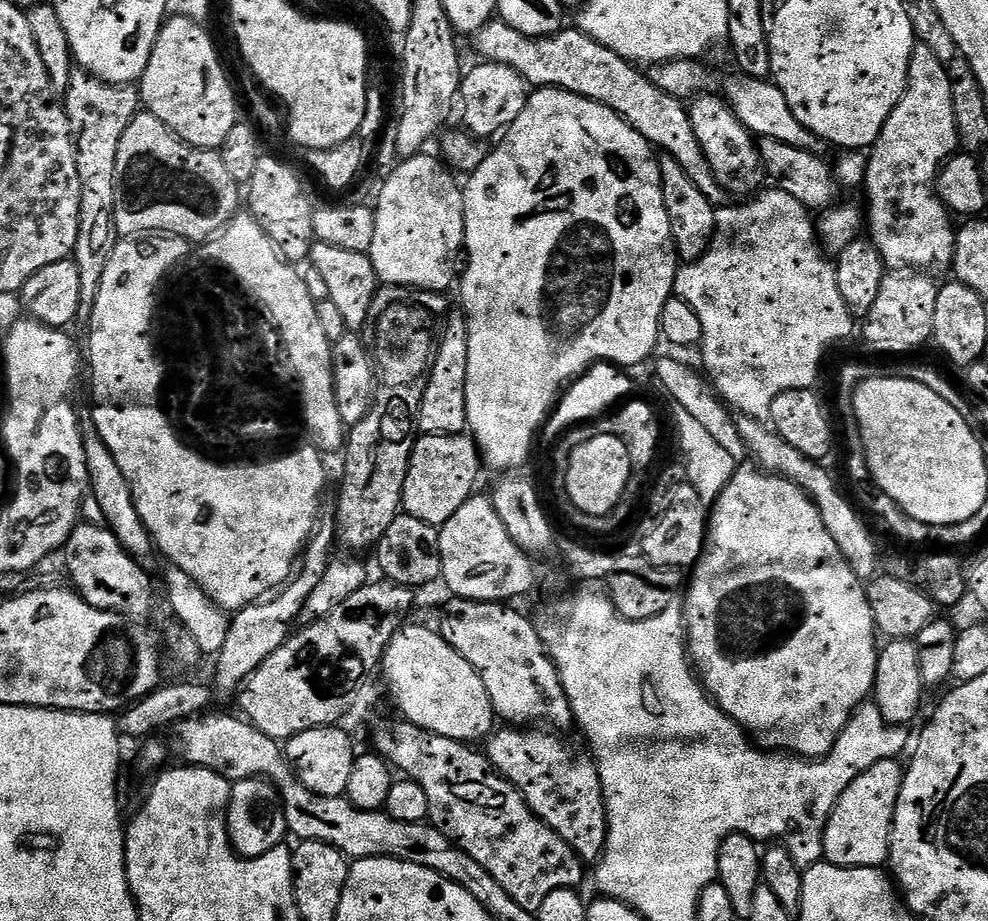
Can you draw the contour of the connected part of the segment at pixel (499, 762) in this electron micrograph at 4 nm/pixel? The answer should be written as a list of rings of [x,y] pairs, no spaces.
[[[500,726],[487,737],[486,755],[500,775],[519,790],[530,810],[585,862],[599,861],[608,837],[608,811],[596,761],[587,751],[575,752],[552,730]]]

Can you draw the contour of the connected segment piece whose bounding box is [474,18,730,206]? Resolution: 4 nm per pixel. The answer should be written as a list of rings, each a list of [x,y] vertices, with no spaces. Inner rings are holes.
[[[493,18],[475,33],[474,40],[476,40],[477,50],[484,55],[481,57],[485,61],[494,64],[509,64],[514,70],[518,70],[518,74],[522,74],[522,78],[533,89],[561,88],[564,92],[585,96],[588,100],[614,110],[614,114],[618,114],[634,130],[638,130],[638,134],[642,134],[642,138],[646,138],[653,149],[674,157],[678,166],[682,166],[682,170],[690,174],[690,182],[694,182],[694,186],[698,186],[698,190],[706,194],[709,202],[717,206],[729,203],[730,194],[721,186],[718,178],[714,178],[714,170],[710,170],[710,162],[706,162],[706,154],[702,146],[698,146],[698,138],[694,138],[694,126],[688,117],[685,101],[666,94],[666,90],[658,90],[658,86],[654,86],[652,79],[633,61],[622,59],[618,54],[614,54],[614,50],[602,46],[602,42],[590,38],[576,26],[565,27],[555,32],[553,36],[527,36],[518,34],[518,30],[514,30],[505,20]]]

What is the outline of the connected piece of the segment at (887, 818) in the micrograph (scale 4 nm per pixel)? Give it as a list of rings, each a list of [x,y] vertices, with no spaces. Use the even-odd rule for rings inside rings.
[[[899,759],[883,760],[866,770],[838,798],[824,828],[824,860],[843,868],[880,868],[888,864],[888,847],[905,769]]]

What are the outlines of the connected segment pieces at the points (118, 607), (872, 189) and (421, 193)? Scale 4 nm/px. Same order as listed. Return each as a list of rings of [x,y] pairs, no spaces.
[[[77,523],[64,543],[63,556],[71,587],[87,604],[103,612],[118,612],[133,622],[147,621],[152,612],[152,580],[143,563],[120,545],[113,529],[103,523]]]
[[[917,43],[916,48],[912,51],[910,58],[910,66],[908,67],[908,85],[902,94],[902,98],[898,102],[898,106],[894,106],[894,110],[890,114],[890,118],[886,118],[886,122],[882,126],[882,130],[878,134],[875,144],[872,145],[867,153],[868,169],[864,175],[862,185],[862,193],[868,199],[868,212],[866,208],[866,236],[872,241],[872,245],[878,250],[878,254],[882,254],[885,265],[892,270],[927,270],[929,273],[936,274],[939,268],[947,269],[952,263],[952,255],[956,249],[956,233],[957,229],[952,228],[953,217],[950,215],[948,207],[940,200],[940,195],[936,193],[936,173],[940,171],[941,164],[957,151],[960,143],[960,135],[956,129],[954,122],[954,102],[950,102],[950,77],[944,63],[930,51],[930,46]]]
[[[421,154],[412,156],[409,160],[400,160],[397,168],[389,174],[384,180],[384,185],[380,188],[380,197],[374,203],[374,242],[368,251],[368,257],[374,262],[374,270],[376,271],[376,279],[381,285],[395,286],[397,288],[421,288],[427,292],[447,293],[448,287],[452,284],[452,255],[456,251],[464,248],[464,193],[461,185],[456,185],[457,177],[437,157],[436,160],[429,154]]]

